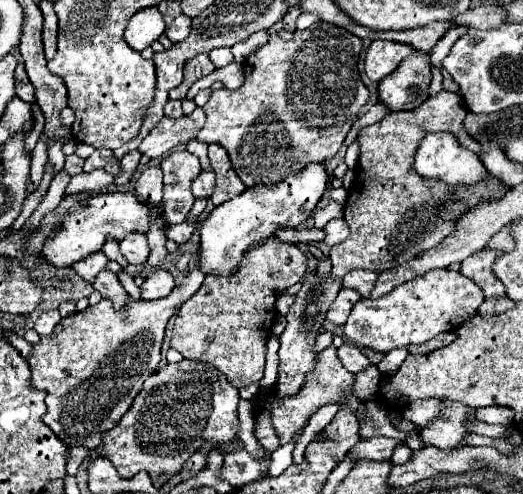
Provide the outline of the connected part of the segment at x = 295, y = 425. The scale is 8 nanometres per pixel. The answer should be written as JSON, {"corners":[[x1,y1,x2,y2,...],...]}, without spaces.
{"corners":[[324,331,324,333,318,335,318,339,316,339,316,351,318,351,318,353,322,351,322,353,318,355,318,361,316,361,314,371,306,375,306,383,304,383,304,387,302,387,302,391,300,391,298,395,294,395,294,397,284,397,284,399,278,399,274,393,268,393,268,395,266,395,266,401,264,401,264,405,262,405,262,411,264,411,264,407,266,407,266,409,272,413,272,423,274,423,274,427,276,427,278,437,280,437,280,443,288,443,300,429,304,429,304,425,306,425,306,421,310,419,310,415,314,415,314,413,316,413,322,405,326,405,326,403,340,401,342,405,350,405,350,407,356,411,358,419,362,419,364,403,362,403,360,399,356,399,356,397,346,397,346,399,344,399,344,393,352,389,354,375,352,375,350,371,344,371,338,355,336,355,336,347,332,345,332,337,334,337,334,335,328,333,328,331]]}

